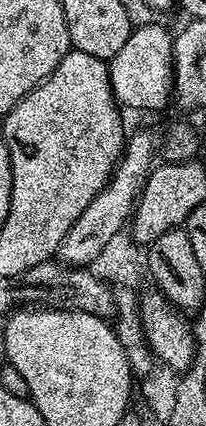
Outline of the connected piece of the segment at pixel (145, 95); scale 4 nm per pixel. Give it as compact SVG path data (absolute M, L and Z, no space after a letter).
M154 22L147 26L135 25L124 43L124 48L120 48L120 52L116 52L116 56L109 59L108 65L112 92L119 107L126 109L127 106L130 110L158 110L166 101L171 101L174 93L174 40L171 31L166 31Z

